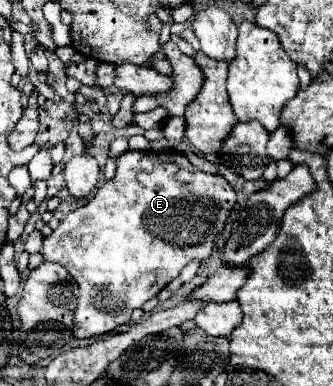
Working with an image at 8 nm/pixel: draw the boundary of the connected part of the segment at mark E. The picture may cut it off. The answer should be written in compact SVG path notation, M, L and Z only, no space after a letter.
M166 149L166 151L126 151L116 159L116 177L112 181L106 181L102 187L96 189L94 197L88 199L82 207L74 209L72 213L68 213L60 225L52 231L50 237L44 239L44 247L42 247L42 255L46 261L56 261L60 265L64 265L68 269L68 273L74 277L74 281L78 283L78 307L76 307L76 317L74 317L74 337L84 339L84 337L92 337L92 335L100 335L100 333L108 333L114 331L118 325L124 325L130 321L130 315L134 309L142 307L148 299L152 299L154 295L158 295L172 279L176 279L180 275L180 271L194 259L198 261L206 261L212 255L214 249L214 241L216 237L224 231L230 211L236 205L236 193L230 187L230 183L222 177L222 175L212 175L212 173L204 173L198 167L194 167L186 155L174 151L174 149Z

